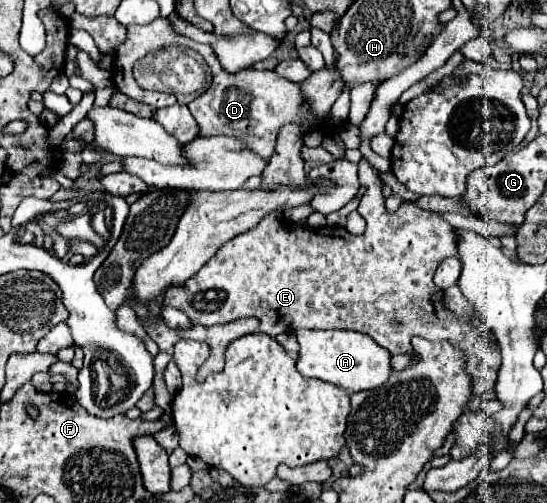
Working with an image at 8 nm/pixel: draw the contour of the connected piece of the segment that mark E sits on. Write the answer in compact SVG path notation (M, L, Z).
M361 159L359 161L359 181L361 185L367 185L367 191L365 195L361 197L361 203L359 203L359 213L363 215L367 227L363 231L363 235L351 235L347 229L343 227L297 227L297 223L291 223L291 221L285 221L283 215L279 211L273 211L269 215L265 215L261 219L259 225L255 225L253 229L233 237L231 241L227 241L225 245L219 247L219 251L215 253L215 257L211 257L207 261L207 265L203 265L191 279L187 279L183 285L171 285L167 291L165 291L165 303L183 311L193 323L203 323L205 327L211 327L211 325L219 325L219 323L231 323L231 321L237 321L237 319L243 319L243 317L257 317L261 321L259 325L259 331L269 335L269 337L277 337L279 333L285 331L295 331L296 329L351 329L351 331L359 331L359 333L365 333L369 337L373 337L377 343L381 343L381 347L385 347L391 355L411 355L415 359L419 359L419 355L415 353L415 349L411 347L411 337L413 335L421 335L423 339L429 339L429 341L449 341L451 345L455 345L465 357L467 357L467 363L465 363L465 371L467 375L471 377L473 381L473 387L471 387L471 393L483 401L491 399L495 395L495 385L497 385L497 371L501 367L501 353L499 353L499 345L497 341L491 341L489 339L489 333L491 329L487 329L487 323L483 323L481 319L477 319L475 323L469 323L465 317L459 317L457 313L448 310L445 307L443 300L443 291L439 289L435 283L433 283L433 269L435 265L439 265L439 261L443 261L443 257L449 257L449 255L455 255L455 241L451 241L451 225L439 217L437 213L433 211L425 211L425 209L419 209L417 205L401 205L395 213L389 213L385 209L385 197L381 193L381 179L379 179L379 173L365 161Z

